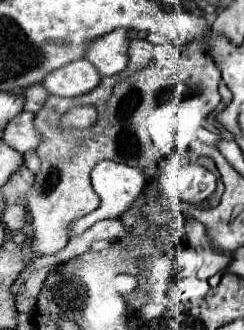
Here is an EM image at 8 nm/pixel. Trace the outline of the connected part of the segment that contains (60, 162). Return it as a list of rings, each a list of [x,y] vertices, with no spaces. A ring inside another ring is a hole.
[[[132,39],[126,71],[114,77],[104,77],[94,91],[82,97],[60,99],[52,95],[44,109],[36,113],[36,129],[44,135],[44,143],[36,149],[42,159],[42,169],[36,175],[34,189],[26,197],[34,227],[30,243],[33,251],[53,255],[64,249],[70,223],[92,213],[100,205],[100,197],[90,185],[90,171],[98,161],[124,161],[144,169],[148,179],[154,175],[156,163],[152,161],[148,165],[140,161],[140,117],[166,117],[168,111],[204,111],[204,117],[208,117],[220,103],[220,81],[220,69],[208,59],[200,43],[178,47],[174,43],[152,45],[146,39]],[[76,105],[94,105],[96,109]],[[96,111],[98,123],[94,123]],[[60,119],[62,125],[72,131],[60,129]]]

